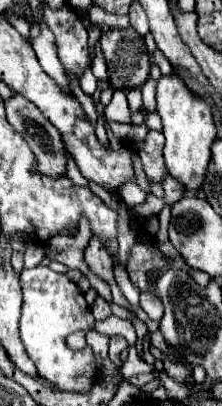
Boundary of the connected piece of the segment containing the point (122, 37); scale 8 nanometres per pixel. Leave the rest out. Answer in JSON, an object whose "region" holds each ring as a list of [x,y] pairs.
{"region":[[[130,26],[126,30],[110,28],[100,38],[102,54],[108,66],[108,82],[114,90],[132,90],[150,78],[150,56],[144,38]]]}

